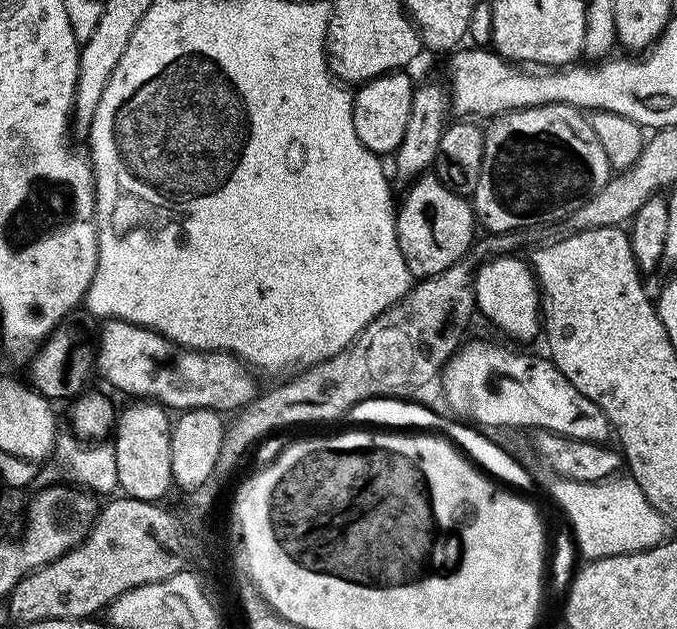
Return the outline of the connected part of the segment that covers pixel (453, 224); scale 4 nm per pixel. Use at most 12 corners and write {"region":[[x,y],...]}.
{"region":[[434,174],[399,201],[413,277],[442,274],[477,239],[469,201]]}

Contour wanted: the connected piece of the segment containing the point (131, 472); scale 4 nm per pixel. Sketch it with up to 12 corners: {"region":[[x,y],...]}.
{"region":[[133,399],[114,425],[119,491],[173,491],[163,404]]}

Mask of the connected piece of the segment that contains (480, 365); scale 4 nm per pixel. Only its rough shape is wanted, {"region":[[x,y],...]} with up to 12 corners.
{"region":[[484,340],[442,369],[444,400],[485,429],[594,444],[606,414],[551,360]]}

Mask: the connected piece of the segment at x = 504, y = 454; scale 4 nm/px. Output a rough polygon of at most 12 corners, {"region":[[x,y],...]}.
{"region":[[404,398],[363,400],[356,426],[427,430],[493,481],[527,493],[532,476],[479,427]]}

